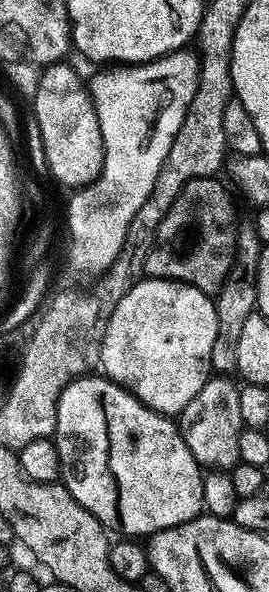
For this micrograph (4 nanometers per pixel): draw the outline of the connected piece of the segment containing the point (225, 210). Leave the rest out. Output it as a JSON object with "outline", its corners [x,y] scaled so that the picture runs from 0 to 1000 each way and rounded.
{"outline":[[[740,299],[706,302],[706,309],[677,316],[632,356],[617,356],[565,422],[535,441],[535,459],[550,468],[673,475],[777,498],[814,493],[877,436],[885,392],[877,353],[848,328],[851,314],[822,306],[803,299]]]}

